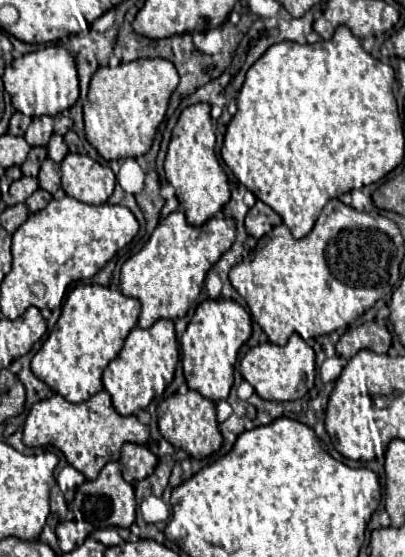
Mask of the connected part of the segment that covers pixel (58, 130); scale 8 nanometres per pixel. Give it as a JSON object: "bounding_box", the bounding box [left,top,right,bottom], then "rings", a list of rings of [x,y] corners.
{"bounding_box":[53,114,73,136],"rings":[[[58,114],[53,117],[54,133],[64,136],[73,126],[73,121],[68,115]]]}

